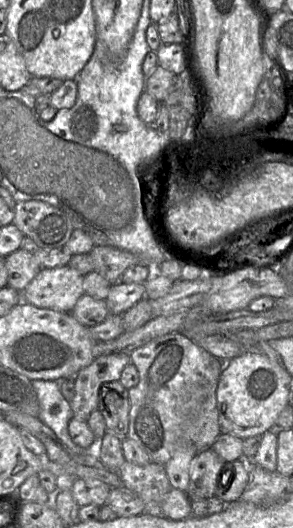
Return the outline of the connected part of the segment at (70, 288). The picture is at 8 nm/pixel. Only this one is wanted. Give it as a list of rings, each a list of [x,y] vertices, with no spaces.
[[[68,265],[42,268],[21,293],[22,302],[70,313],[84,295],[83,278],[82,274]]]

